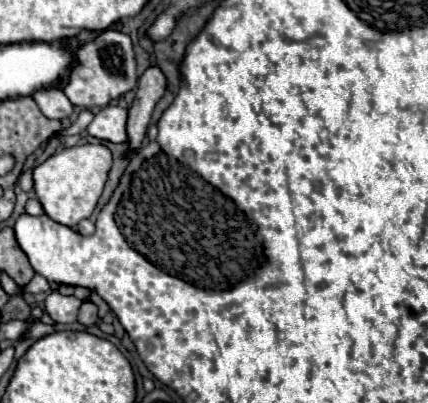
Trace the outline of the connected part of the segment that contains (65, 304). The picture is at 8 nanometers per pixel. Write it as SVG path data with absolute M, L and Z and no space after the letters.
M51 292L44 301L45 311L57 324L71 324L77 320L81 300L75 296L63 296L59 292Z

